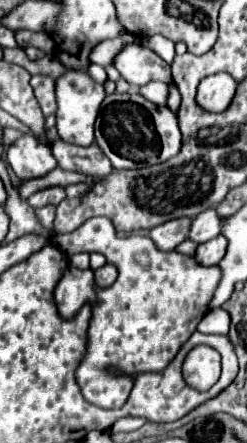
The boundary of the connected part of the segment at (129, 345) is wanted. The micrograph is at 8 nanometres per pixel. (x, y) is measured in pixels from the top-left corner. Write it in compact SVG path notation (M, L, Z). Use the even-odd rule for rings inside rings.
M93 217L67 235L55 235L53 242L68 256L81 252L103 253L107 261L117 267L117 281L111 287L101 289L95 285L91 269L81 271L69 265L57 283L55 293L61 309L75 309L75 301L81 301L81 305L91 303L93 309L87 353L77 369L82 395L99 407L120 408L129 397L133 377L137 373L165 369L179 353L181 345L193 335L199 321L209 311L221 281L221 269L203 267L195 257L177 251L159 251L151 237L145 235L117 237L107 217ZM141 251L149 255L151 265L143 267L135 261L135 255ZM111 367L119 369L119 373L111 373Z

